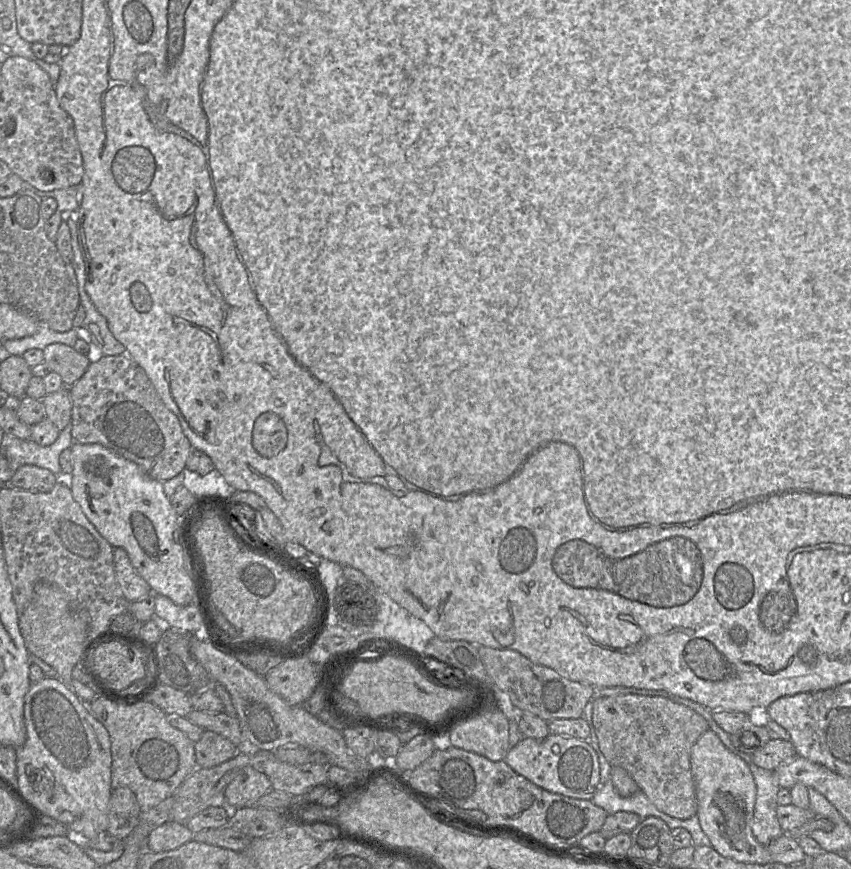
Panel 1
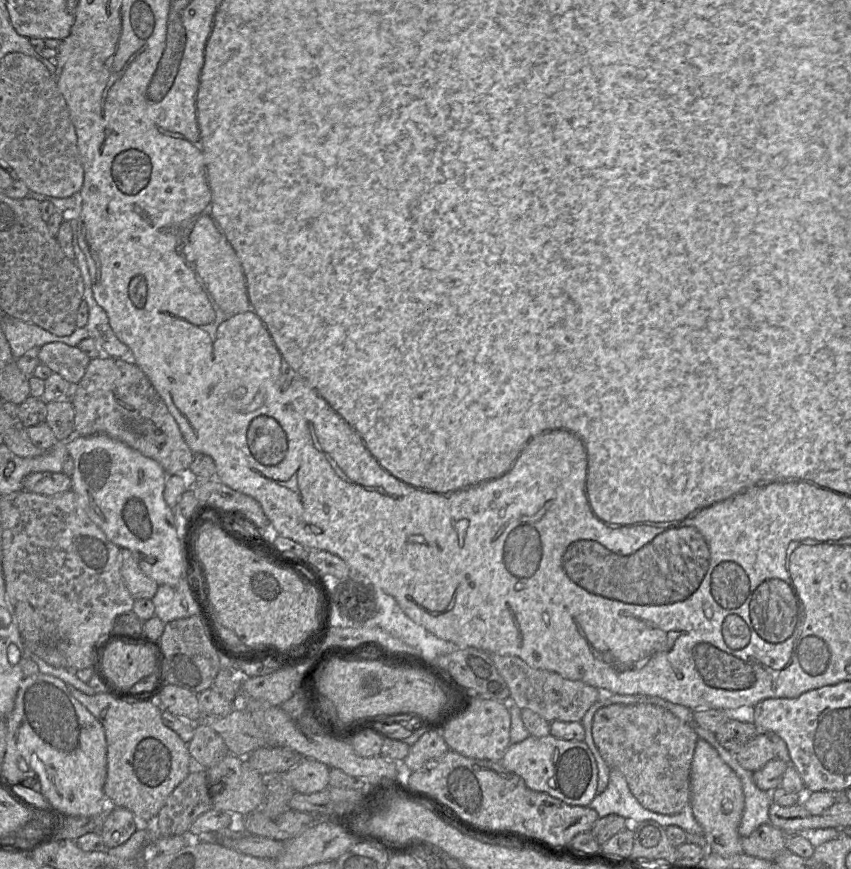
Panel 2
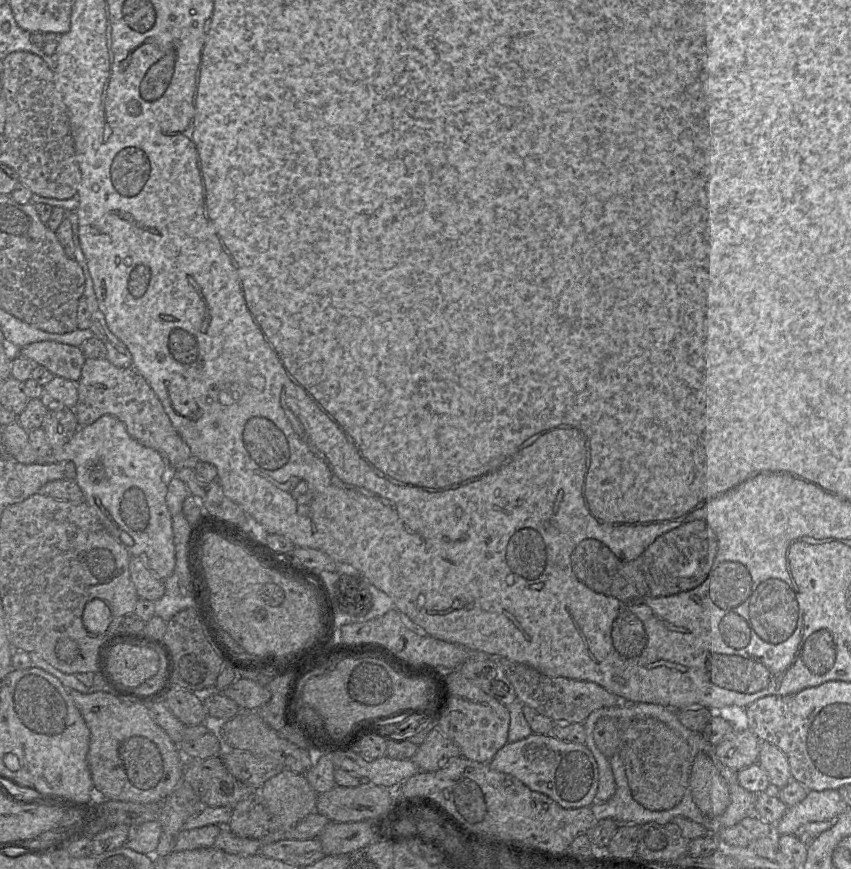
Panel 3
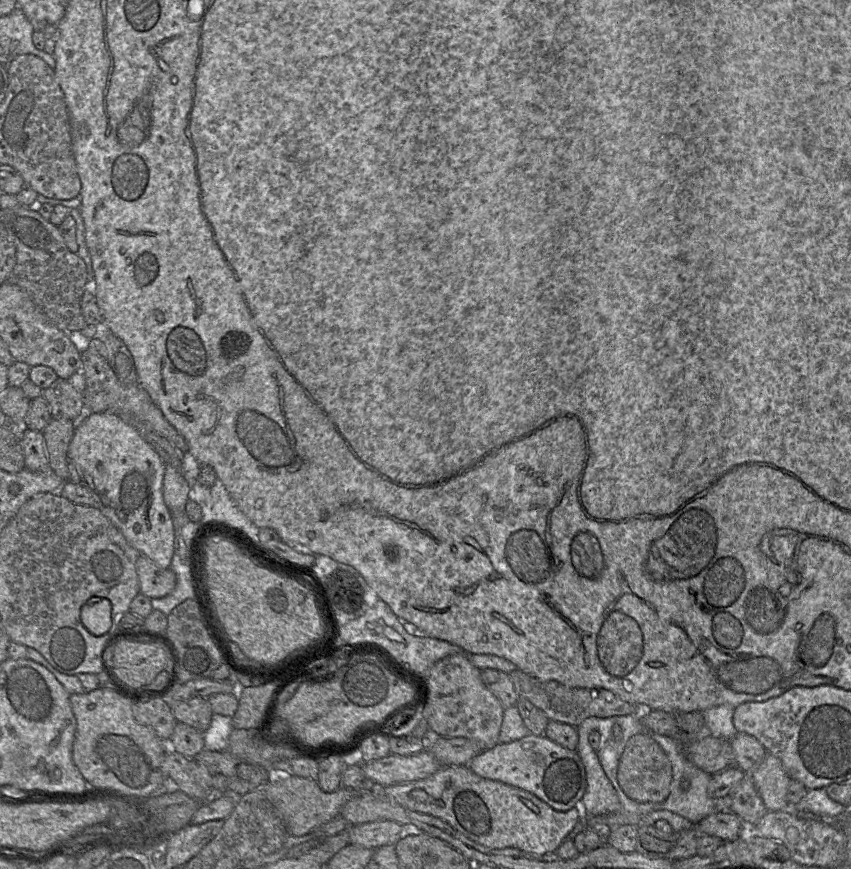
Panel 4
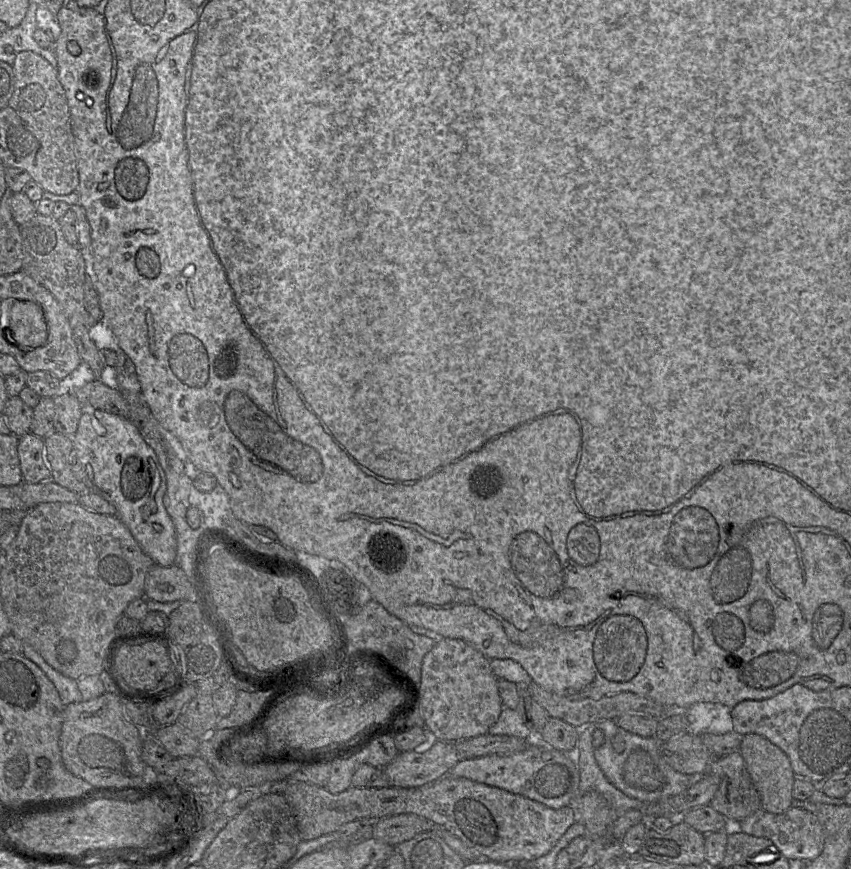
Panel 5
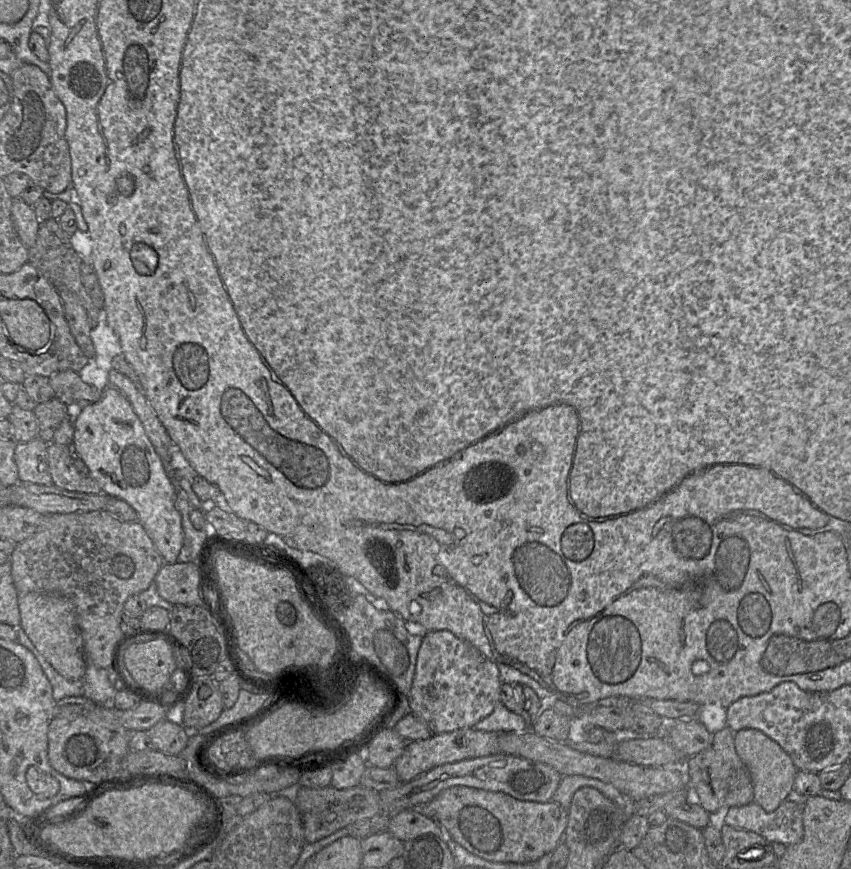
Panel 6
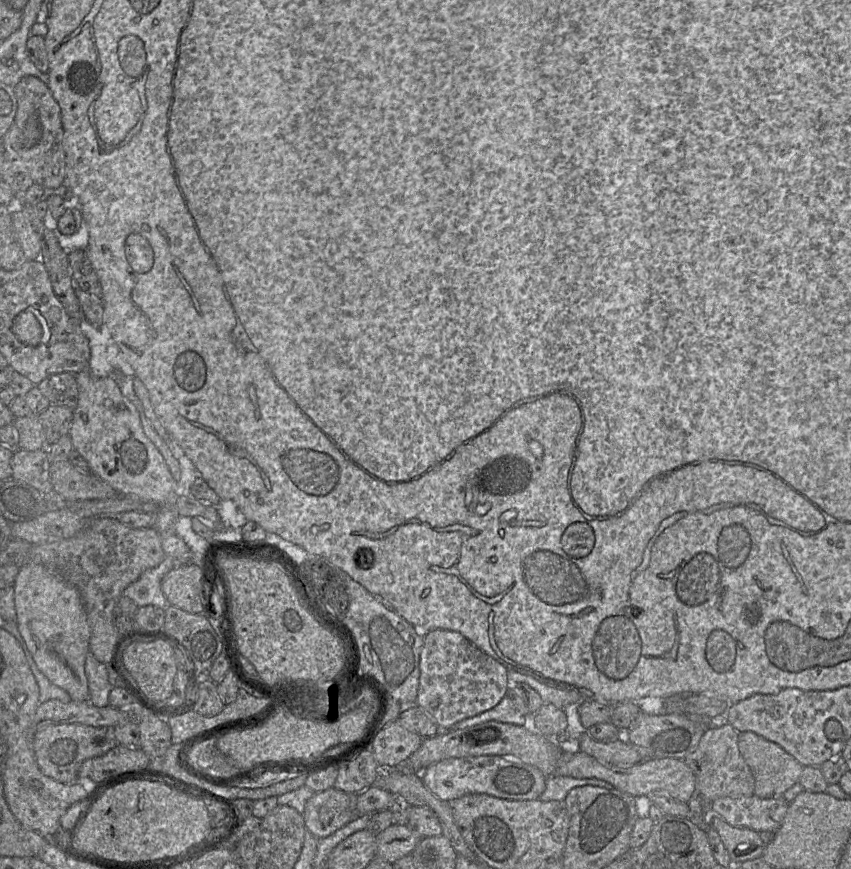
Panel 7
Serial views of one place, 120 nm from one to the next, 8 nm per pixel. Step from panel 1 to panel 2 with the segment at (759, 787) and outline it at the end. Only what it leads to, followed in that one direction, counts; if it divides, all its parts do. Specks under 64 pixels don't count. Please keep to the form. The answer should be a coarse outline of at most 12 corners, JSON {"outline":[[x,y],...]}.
{"outline":[[689,725],[707,741],[741,781],[745,806],[739,825],[747,837],[769,823],[771,792],[753,781],[734,754],[718,743],[714,733]]}

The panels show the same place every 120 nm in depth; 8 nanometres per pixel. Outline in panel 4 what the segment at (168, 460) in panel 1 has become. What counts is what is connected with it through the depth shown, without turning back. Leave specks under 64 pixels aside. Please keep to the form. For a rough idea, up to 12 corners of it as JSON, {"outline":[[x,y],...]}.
{"outline":[[81,351],[84,412],[131,413],[179,453],[184,437],[138,383],[108,361]]}

